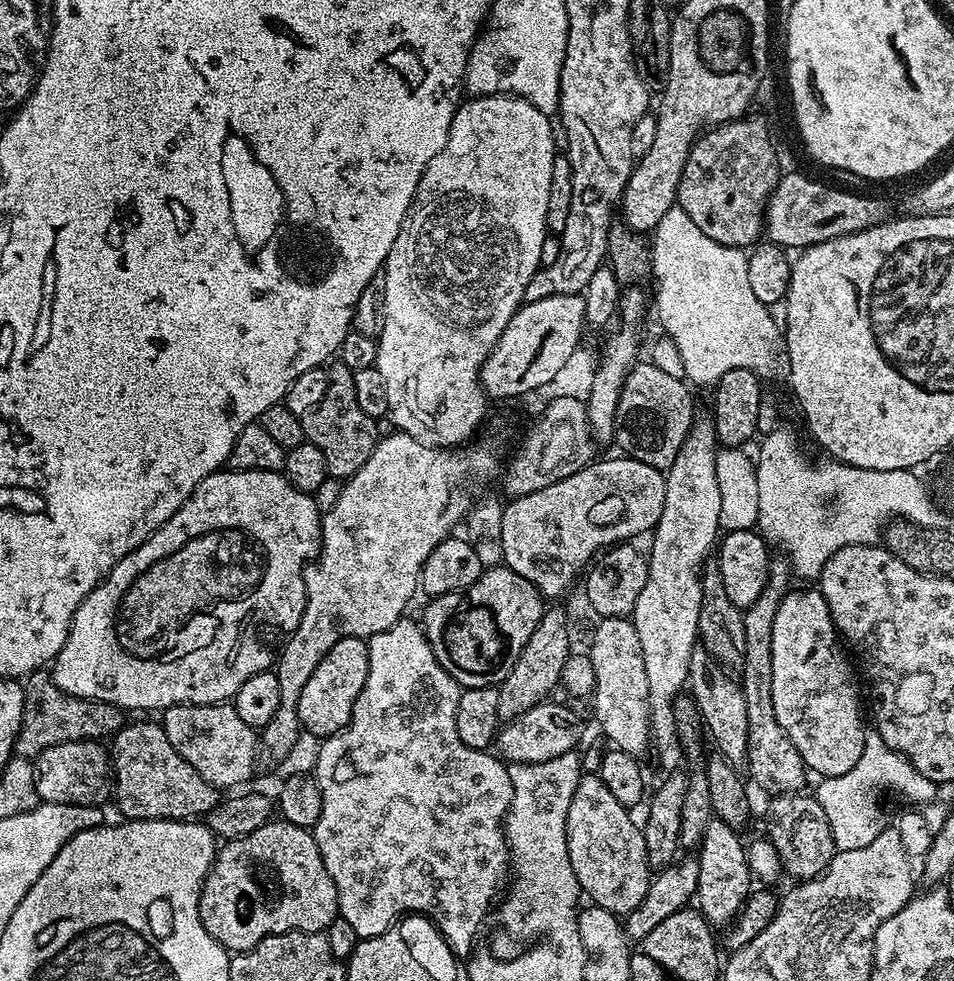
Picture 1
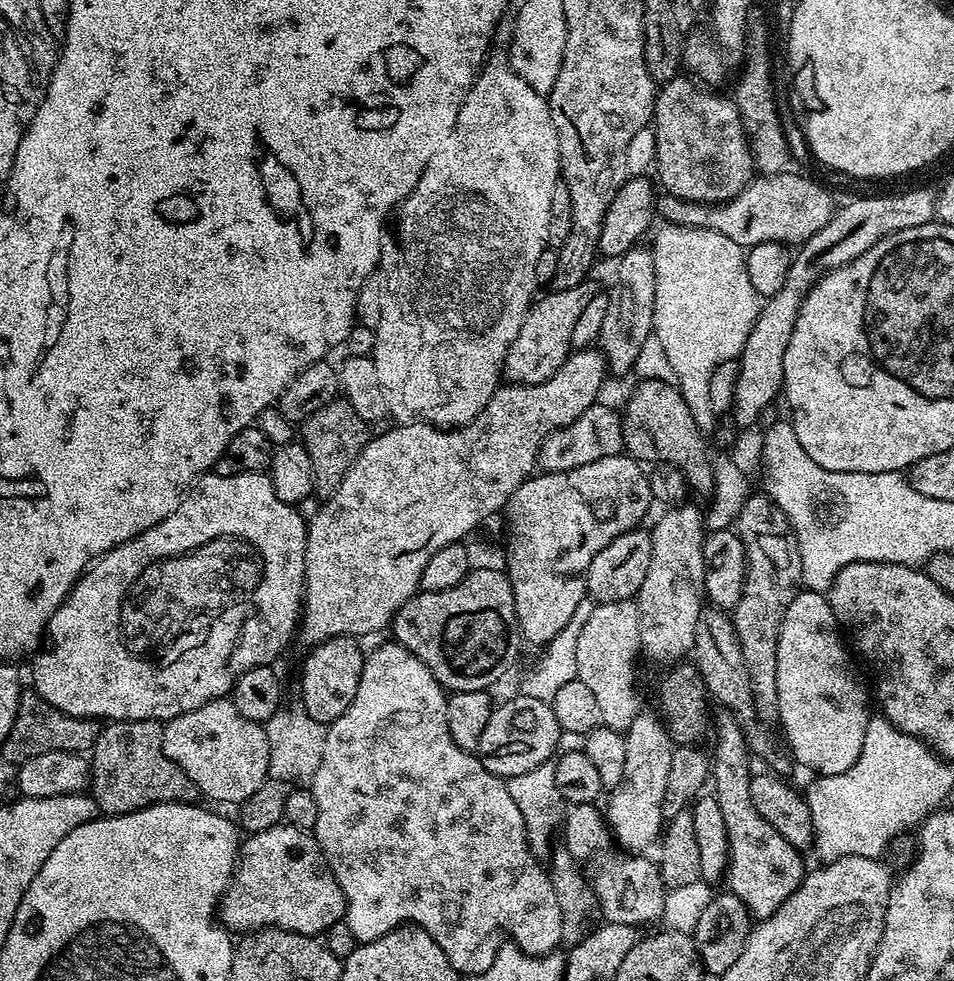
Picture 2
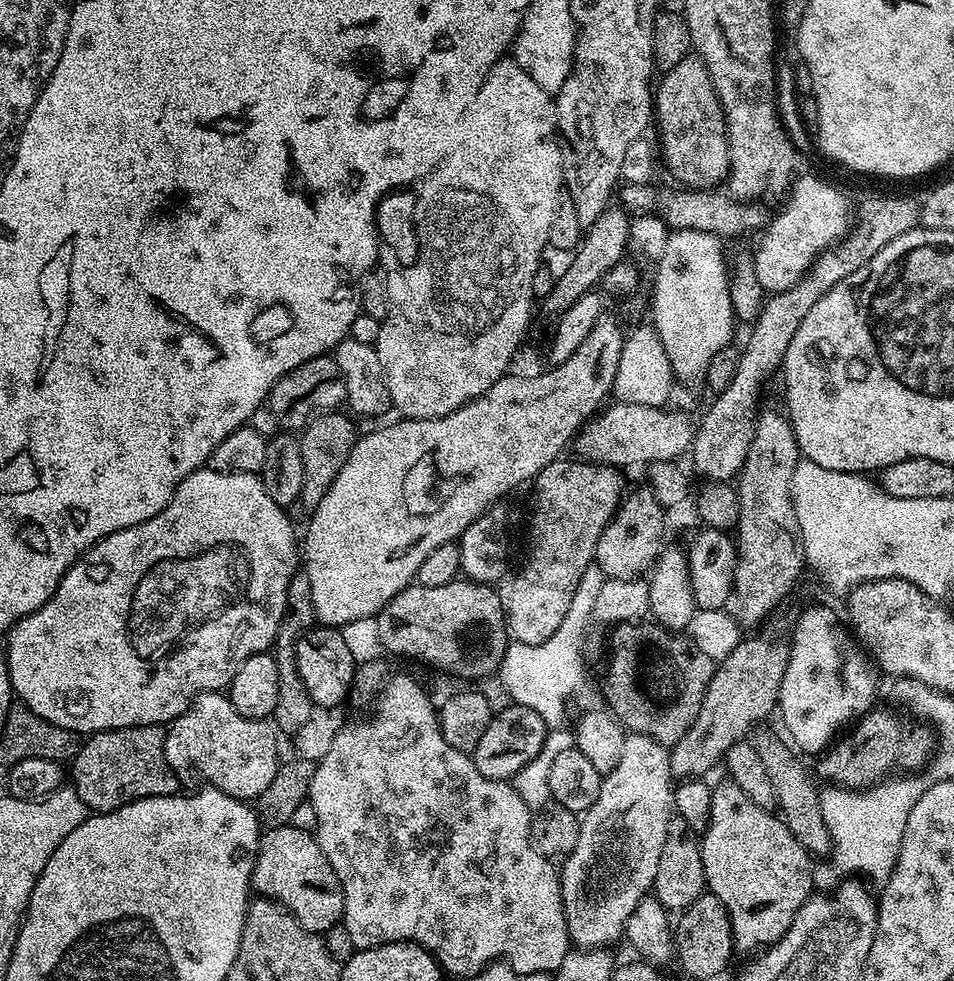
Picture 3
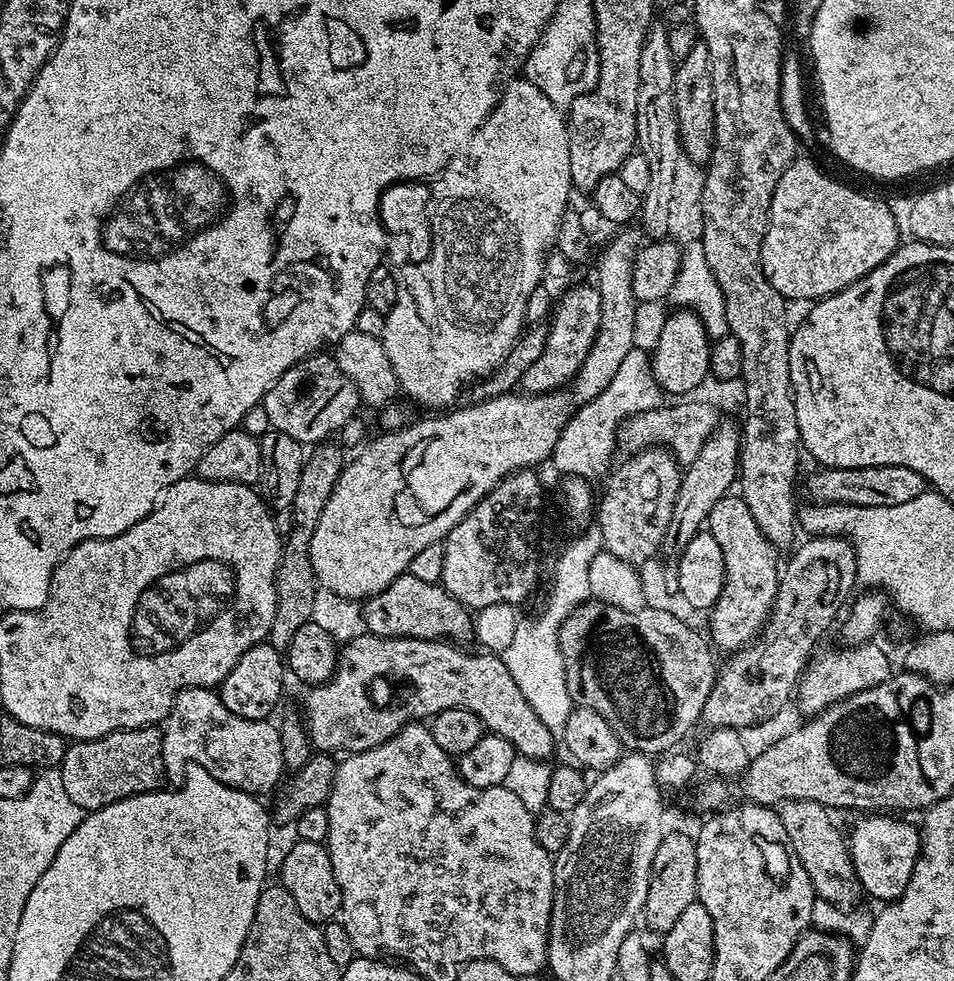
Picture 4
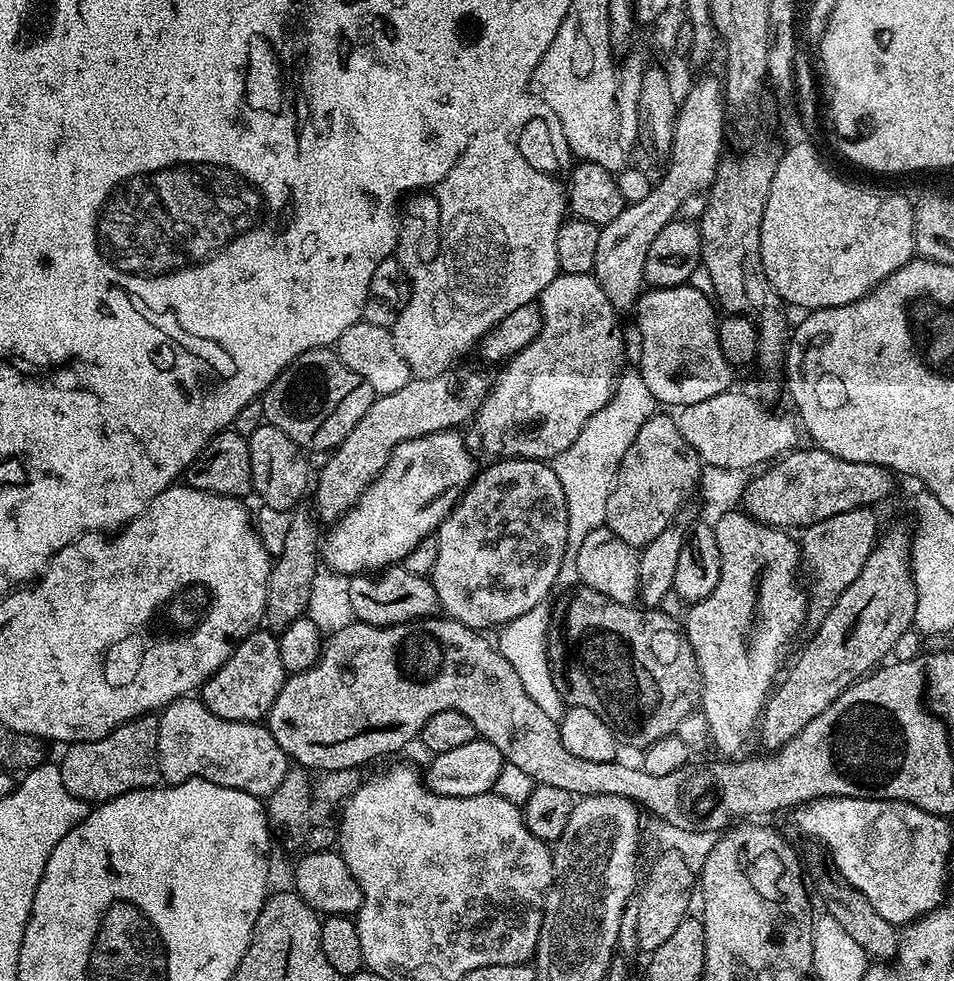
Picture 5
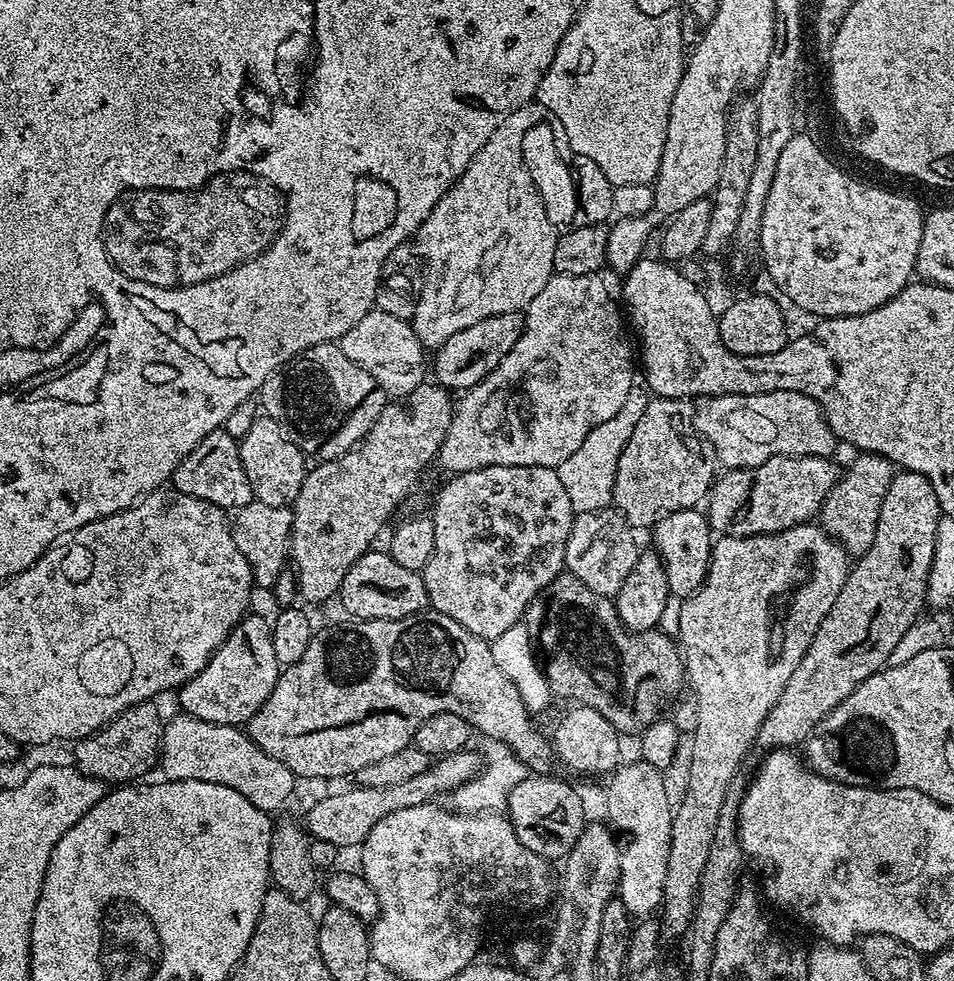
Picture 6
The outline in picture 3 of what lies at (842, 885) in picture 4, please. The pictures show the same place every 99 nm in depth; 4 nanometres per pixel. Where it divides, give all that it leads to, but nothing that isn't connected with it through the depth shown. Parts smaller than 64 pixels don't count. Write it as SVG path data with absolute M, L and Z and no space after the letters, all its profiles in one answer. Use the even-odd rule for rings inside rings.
M764 736L756 744L758 758L766 770L768 781L772 783L772 792L776 796L775 807L785 826L790 830L790 834L794 834L794 838L798 838L798 842L807 852L816 858L827 857L832 842L819 805L821 789L816 788L817 781L810 774L808 777L803 762L799 760L801 757L783 739L781 740L776 736Z

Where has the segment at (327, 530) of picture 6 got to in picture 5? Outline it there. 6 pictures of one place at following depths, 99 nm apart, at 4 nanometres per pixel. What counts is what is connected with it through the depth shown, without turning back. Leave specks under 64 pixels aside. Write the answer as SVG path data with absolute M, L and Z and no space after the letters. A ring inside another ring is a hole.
M453 367L437 376L413 378L402 386L402 390L394 390L394 394L385 396L377 395L373 399L370 410L358 418L358 426L346 434L344 441L327 457L329 460L325 462L320 477L317 480L315 477L314 512L321 521L335 522L350 511L358 498L362 498L364 489L378 478L390 454L399 444L426 434L456 430L471 421L490 394L493 377L487 376L480 368L460 367Z

